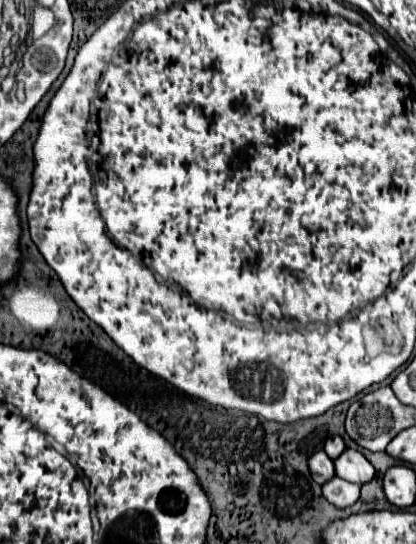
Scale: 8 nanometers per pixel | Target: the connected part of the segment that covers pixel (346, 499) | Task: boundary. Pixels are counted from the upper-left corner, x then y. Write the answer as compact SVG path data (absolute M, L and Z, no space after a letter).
M336 476L330 482L326 482L326 486L322 486L322 492L326 500L336 508L348 508L360 498L360 486L354 486Z

